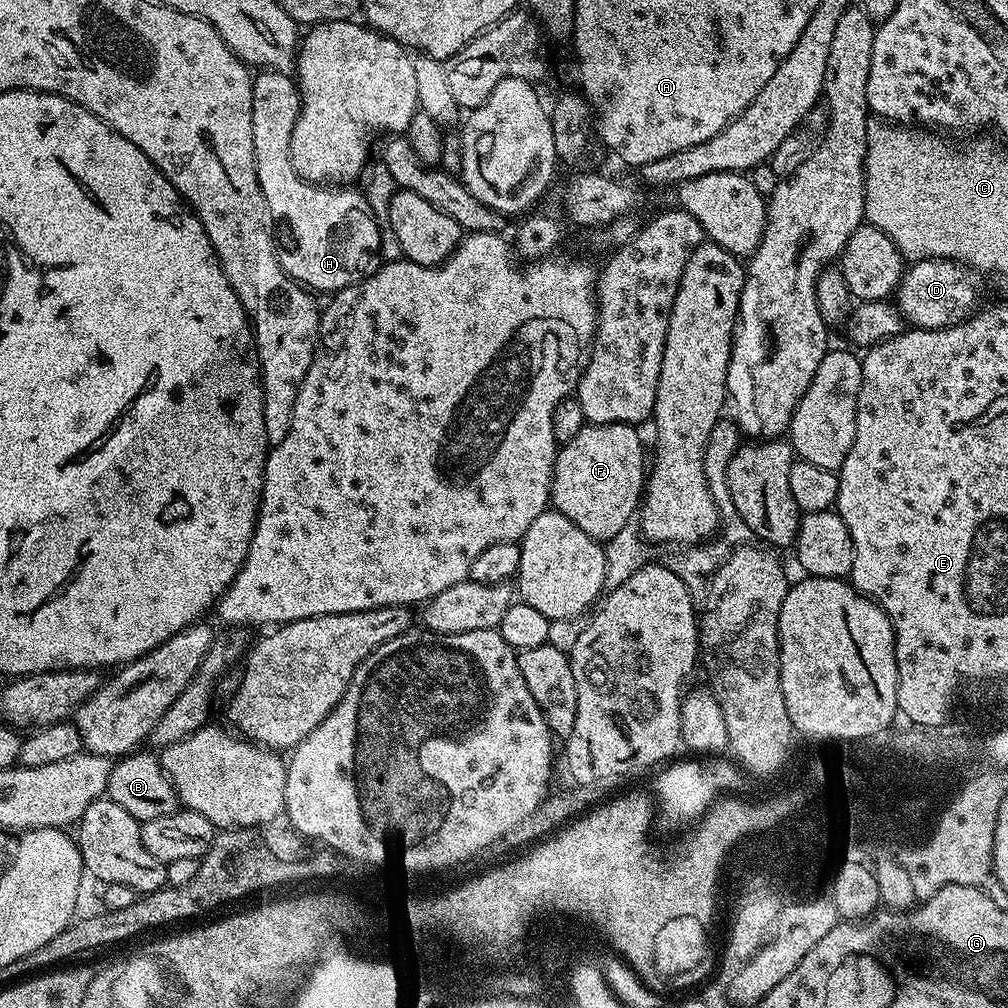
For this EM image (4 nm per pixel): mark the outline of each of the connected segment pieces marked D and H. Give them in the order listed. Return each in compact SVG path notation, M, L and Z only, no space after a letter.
M918 260L905 267L894 300L901 317L912 328L949 328L977 311L981 303L980 280L977 273L957 260Z
M260 70L253 75L252 78L252 121L254 122L254 166L258 170L258 186L262 190L262 198L266 198L266 206L268 207L268 215L274 224L274 232L278 237L282 247L279 249L278 255L280 264L284 267L284 273L295 280L297 284L303 284L305 288L313 293L328 292L327 294L335 294L341 292L343 288L350 287L351 284L357 284L359 280L364 280L367 276L373 276L377 268L382 263L380 254L380 241L382 239L382 231L380 232L381 221L370 210L367 195L363 191L360 192L356 186L325 186L323 184L309 184L307 180L294 170L294 166L290 162L290 134L294 132L294 122L300 113L300 94L298 85L289 73L274 72L271 70Z

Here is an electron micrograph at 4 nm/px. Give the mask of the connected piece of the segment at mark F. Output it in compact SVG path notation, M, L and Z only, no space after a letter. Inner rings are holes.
M588 424L574 438L559 445L552 471L550 504L590 538L607 542L618 530L629 527L637 515L646 483L646 456L644 460L644 444L636 432L639 431L631 424Z

